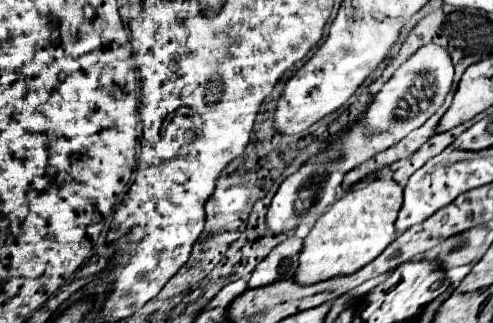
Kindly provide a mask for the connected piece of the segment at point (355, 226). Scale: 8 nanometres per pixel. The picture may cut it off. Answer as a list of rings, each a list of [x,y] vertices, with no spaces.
[[[374,180],[360,190],[348,190],[314,224],[304,238],[300,266],[294,274],[298,284],[314,284],[332,274],[352,274],[372,262],[398,234],[394,220],[402,206],[402,186],[396,180]]]

